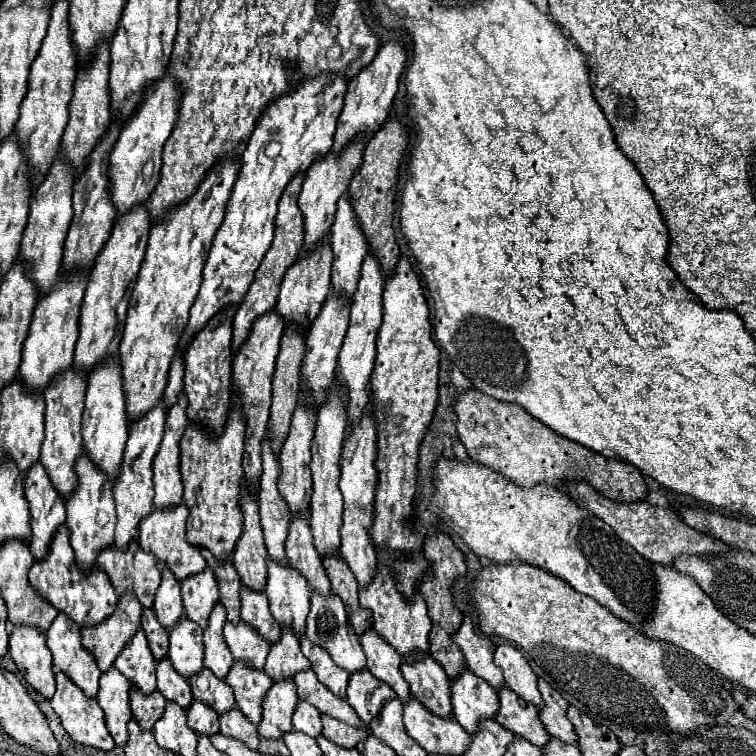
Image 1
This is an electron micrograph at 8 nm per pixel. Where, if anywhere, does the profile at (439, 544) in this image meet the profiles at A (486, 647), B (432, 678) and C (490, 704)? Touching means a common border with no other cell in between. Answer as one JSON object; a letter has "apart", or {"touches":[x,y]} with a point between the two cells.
{"A":{"touches":[458,645]},"B":{"touches":[441,666]},"C":{"touches":[459,674]}}

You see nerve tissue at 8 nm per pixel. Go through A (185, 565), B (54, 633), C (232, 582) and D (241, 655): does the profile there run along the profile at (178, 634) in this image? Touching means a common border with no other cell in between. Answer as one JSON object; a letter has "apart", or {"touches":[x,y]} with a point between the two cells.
{"A":"apart","B":"apart","C":"apart","D":"apart"}

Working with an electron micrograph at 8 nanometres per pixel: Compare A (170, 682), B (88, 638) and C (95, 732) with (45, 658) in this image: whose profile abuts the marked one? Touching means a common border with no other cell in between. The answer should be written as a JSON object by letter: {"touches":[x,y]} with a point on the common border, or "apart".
{"A":"apart","B":"apart","C":{"touches":[55,685]}}

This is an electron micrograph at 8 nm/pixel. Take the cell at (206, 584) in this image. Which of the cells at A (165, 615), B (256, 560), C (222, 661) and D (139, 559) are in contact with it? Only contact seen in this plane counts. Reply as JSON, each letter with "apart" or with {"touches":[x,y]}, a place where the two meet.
{"A":{"touches":[182,600]},"B":"apart","C":{"touches":[210,615]},"D":"apart"}

